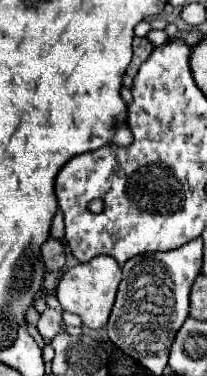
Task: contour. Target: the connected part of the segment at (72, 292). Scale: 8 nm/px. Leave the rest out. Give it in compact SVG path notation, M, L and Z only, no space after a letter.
M96 256L86 264L78 264L78 266L70 268L62 276L62 280L56 288L56 298L60 300L60 304L66 312L78 314L82 318L84 326L102 328L108 322L110 310L112 310L112 304L114 304L114 296L116 296L116 290L118 290L120 284L120 276L122 276L120 266L114 258Z

